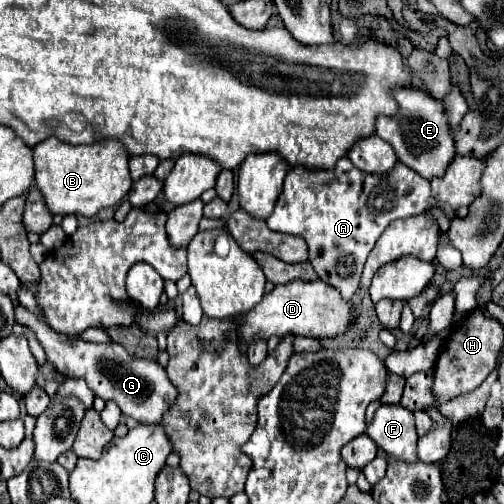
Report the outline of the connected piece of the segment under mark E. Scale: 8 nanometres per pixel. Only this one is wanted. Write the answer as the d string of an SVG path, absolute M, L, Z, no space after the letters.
M398 86L394 92L396 92L394 100L398 102L398 114L378 116L374 122L376 134L394 148L396 158L402 164L416 170L426 180L442 178L446 168L454 162L454 156L456 156L454 136L452 136L450 118L446 114L444 100L434 98L426 88Z

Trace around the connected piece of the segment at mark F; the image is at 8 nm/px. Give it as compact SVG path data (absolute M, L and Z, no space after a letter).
M382 404L366 434L392 458L404 462L416 462L416 442L418 434L414 428L414 416L402 404Z

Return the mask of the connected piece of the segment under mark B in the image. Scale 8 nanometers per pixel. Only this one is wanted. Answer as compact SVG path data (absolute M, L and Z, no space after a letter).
M50 136L34 146L36 186L44 194L52 214L82 214L92 218L98 210L116 206L130 190L132 178L128 168L130 154L120 140L100 140L72 146Z

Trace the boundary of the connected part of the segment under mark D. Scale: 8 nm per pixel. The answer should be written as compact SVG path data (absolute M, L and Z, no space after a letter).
M294 280L288 284L276 286L270 294L266 294L262 302L248 312L244 324L236 324L236 328L238 328L240 340L244 342L250 342L252 336L284 338L288 334L300 334L300 336L312 336L312 338L334 338L344 334L354 322L356 322L354 304L350 300L344 300L334 286L322 280L314 280L314 282Z

